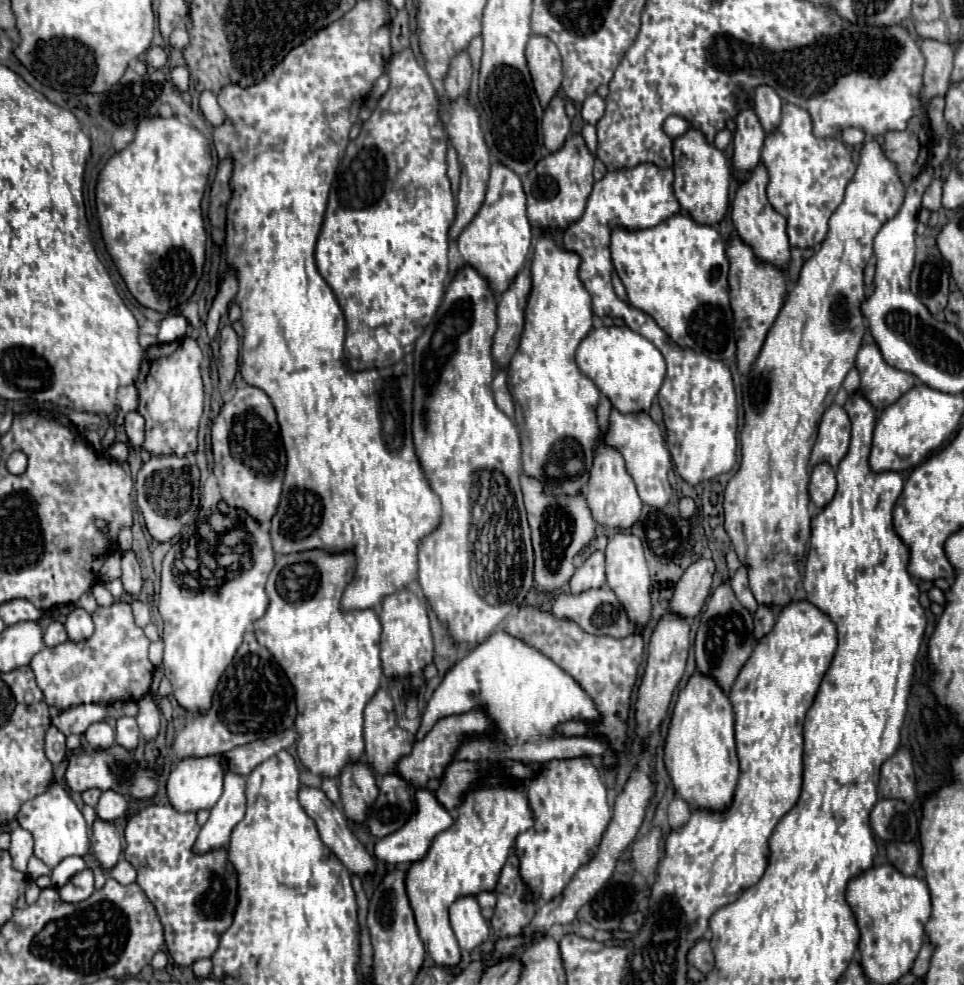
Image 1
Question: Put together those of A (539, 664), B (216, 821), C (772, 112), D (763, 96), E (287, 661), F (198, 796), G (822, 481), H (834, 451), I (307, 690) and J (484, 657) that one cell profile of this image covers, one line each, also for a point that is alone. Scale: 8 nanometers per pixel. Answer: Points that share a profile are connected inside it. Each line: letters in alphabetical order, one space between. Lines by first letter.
A J
B
C D
E I
F
G
H

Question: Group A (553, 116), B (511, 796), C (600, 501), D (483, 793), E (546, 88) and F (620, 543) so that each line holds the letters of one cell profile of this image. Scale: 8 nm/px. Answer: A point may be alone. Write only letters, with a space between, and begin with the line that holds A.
A
B D
C
E
F

